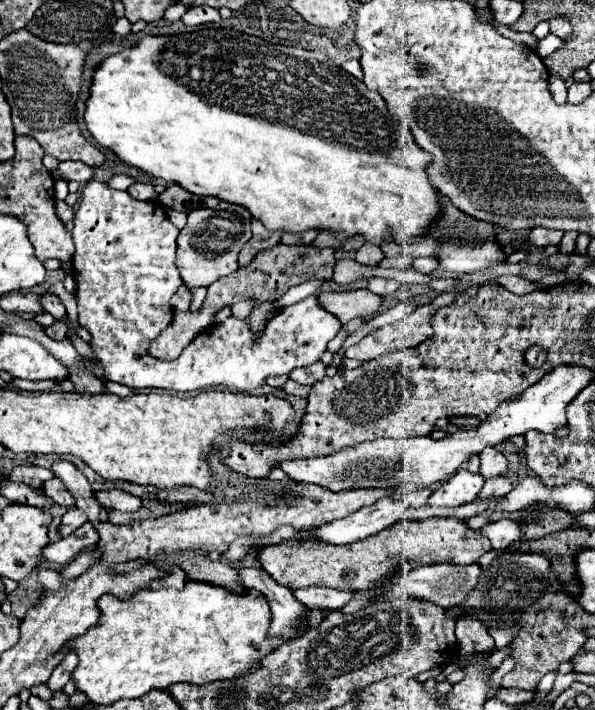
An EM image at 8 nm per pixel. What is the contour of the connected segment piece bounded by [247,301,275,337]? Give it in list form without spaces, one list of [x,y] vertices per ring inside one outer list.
[[[274,301],[271,303],[264,302],[261,305],[256,306],[247,317],[249,320],[249,326],[256,337],[261,335],[261,330],[263,330],[265,326],[265,316],[273,307],[274,303]]]

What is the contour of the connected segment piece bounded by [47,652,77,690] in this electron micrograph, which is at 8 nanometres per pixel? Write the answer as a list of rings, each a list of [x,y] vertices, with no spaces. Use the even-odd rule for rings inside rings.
[[[69,652],[69,654],[63,658],[63,662],[53,670],[51,678],[47,680],[47,686],[49,686],[51,690],[61,690],[61,688],[67,684],[67,680],[71,678],[71,672],[73,672],[75,666],[77,666],[77,652]]]

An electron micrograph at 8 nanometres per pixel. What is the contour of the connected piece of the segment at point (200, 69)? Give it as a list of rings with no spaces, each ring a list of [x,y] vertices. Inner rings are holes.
[[[197,28],[193,32],[175,34],[175,36],[143,36],[135,46],[125,48],[117,54],[107,56],[93,72],[89,98],[85,100],[85,126],[93,140],[115,152],[119,160],[135,166],[155,178],[163,178],[165,182],[175,182],[183,186],[187,192],[195,196],[215,196],[231,204],[245,206],[253,218],[261,220],[269,230],[285,230],[285,232],[305,232],[309,228],[333,230],[341,238],[361,234],[371,244],[381,244],[387,238],[389,230],[401,244],[411,244],[415,236],[421,236],[429,222],[437,216],[439,200],[435,196],[435,188],[431,186],[425,168],[431,162],[431,154],[421,150],[411,134],[411,130],[403,124],[397,128],[397,120],[387,110],[385,100],[379,92],[369,90],[361,80],[347,74],[343,68],[333,64],[325,52],[319,50],[301,50],[289,48],[281,44],[265,42],[257,36],[249,36],[237,30],[227,28]]]

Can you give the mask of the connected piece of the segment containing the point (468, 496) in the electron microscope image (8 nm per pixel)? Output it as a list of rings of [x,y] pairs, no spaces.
[[[467,468],[457,470],[447,484],[437,488],[431,498],[427,500],[429,506],[459,506],[467,504],[473,498],[479,496],[481,488],[485,484],[485,478],[481,474],[475,474]]]

